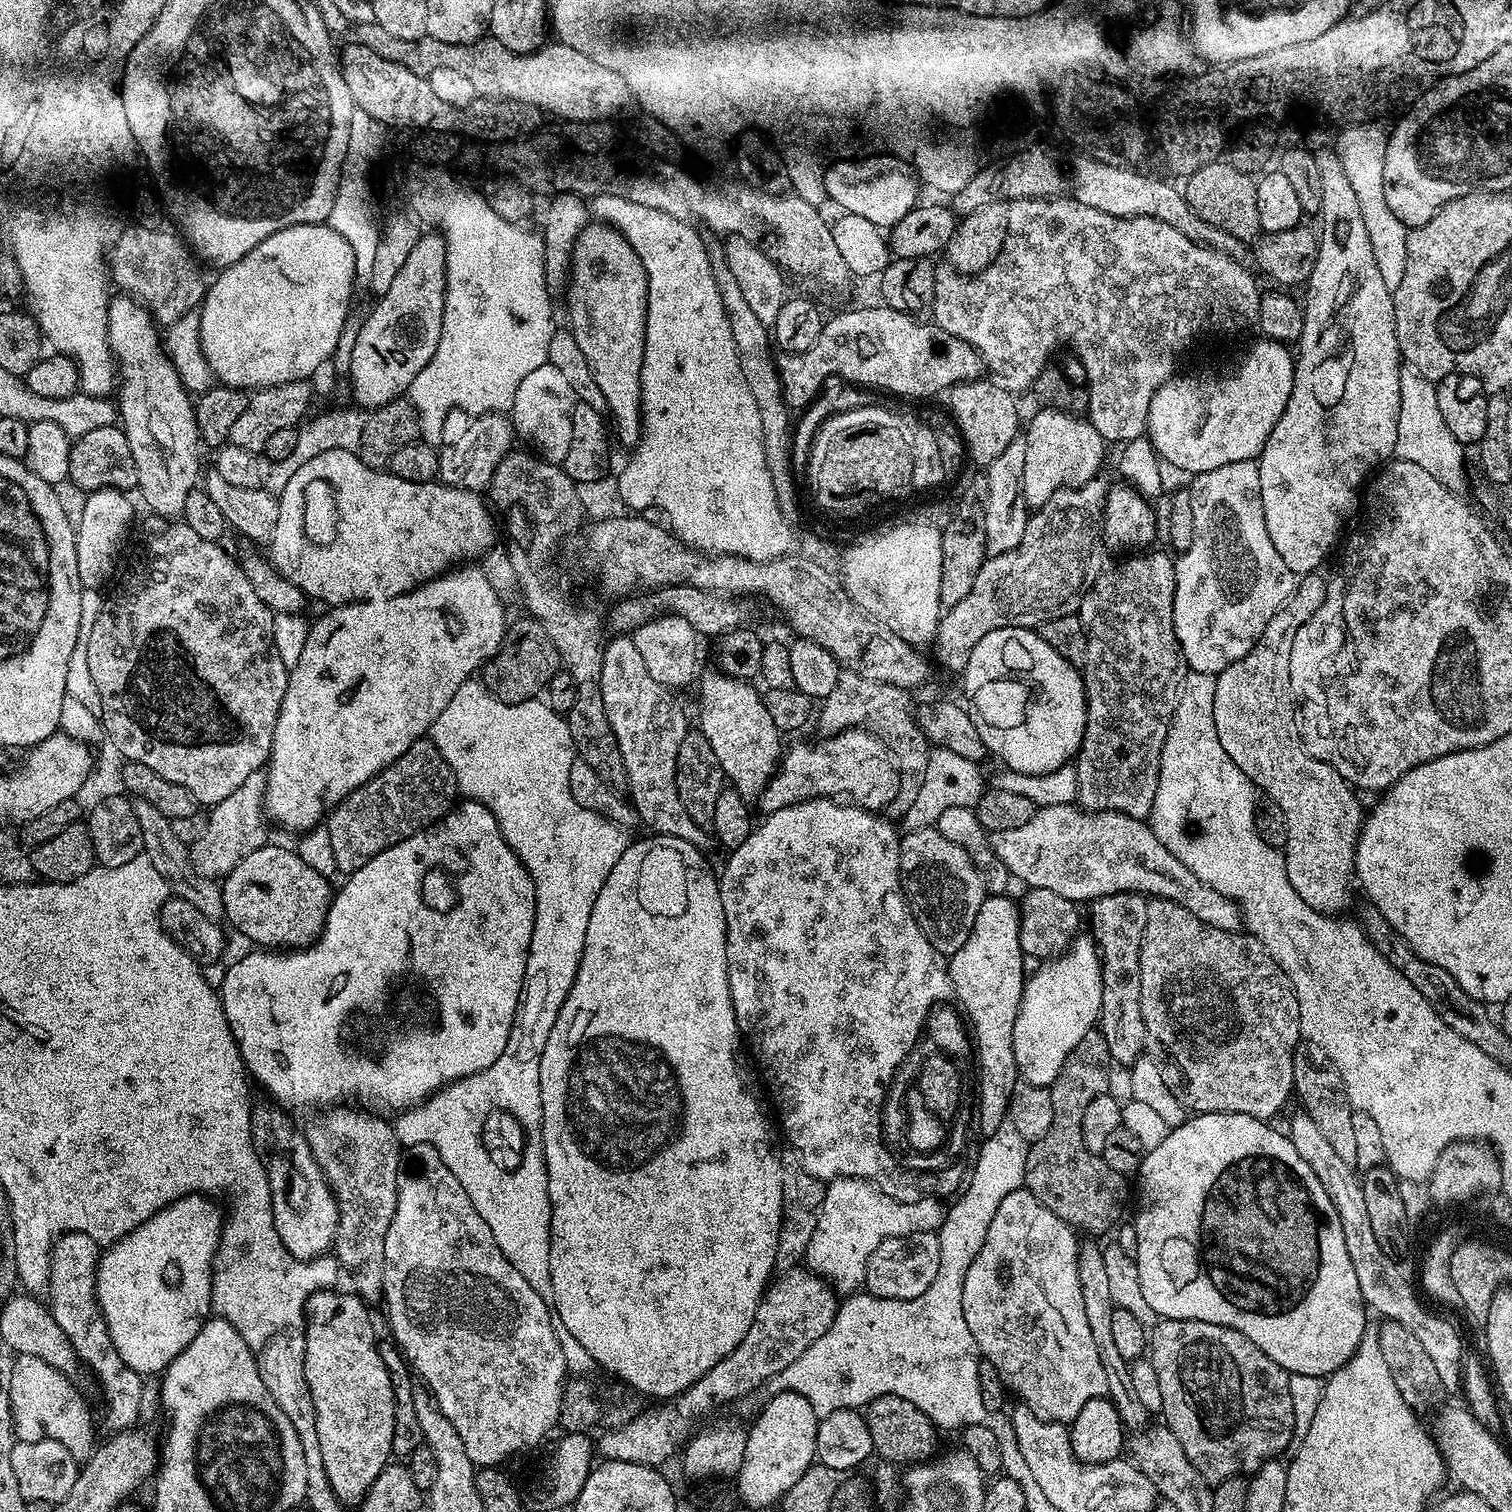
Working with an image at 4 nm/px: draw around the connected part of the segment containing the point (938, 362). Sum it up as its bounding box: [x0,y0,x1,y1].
[776,306,986,410]

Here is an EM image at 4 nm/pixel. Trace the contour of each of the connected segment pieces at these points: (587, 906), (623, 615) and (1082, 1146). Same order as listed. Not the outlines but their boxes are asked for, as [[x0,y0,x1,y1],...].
[[394,678,630,1302],[606,584,749,638],[1024,1030,1129,1238]]

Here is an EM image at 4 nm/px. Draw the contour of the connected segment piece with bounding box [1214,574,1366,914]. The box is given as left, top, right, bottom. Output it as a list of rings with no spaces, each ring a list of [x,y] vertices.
[[[1301,575],[1295,592],[1278,614],[1270,618],[1254,650],[1218,673],[1214,726],[1222,750],[1230,754],[1234,766],[1238,766],[1267,799],[1282,806],[1288,827],[1282,851],[1290,886],[1294,886],[1314,910],[1344,914],[1354,904],[1356,843],[1366,812],[1360,809],[1357,789],[1344,780],[1334,766],[1315,760],[1304,749],[1295,725],[1294,691],[1288,687],[1288,654],[1293,632],[1301,621],[1310,621],[1314,610],[1322,606],[1327,589],[1328,582],[1323,575]]]

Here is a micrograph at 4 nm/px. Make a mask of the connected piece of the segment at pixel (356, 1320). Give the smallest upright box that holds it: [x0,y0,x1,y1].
[304,1300,398,1506]

